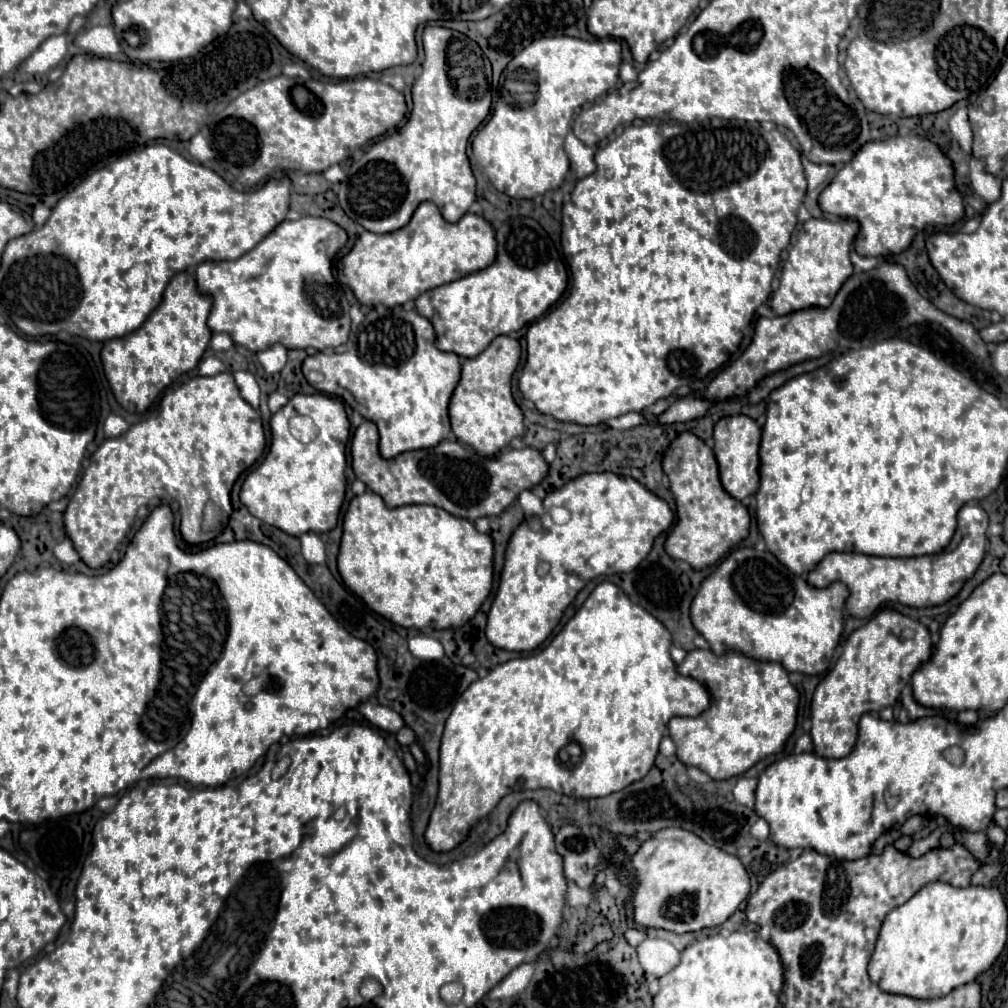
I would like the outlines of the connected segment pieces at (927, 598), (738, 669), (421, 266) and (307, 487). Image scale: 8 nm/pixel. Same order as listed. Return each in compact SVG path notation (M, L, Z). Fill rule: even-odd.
M966 504L958 513L958 529L950 545L936 553L936 555L924 555L924 557L874 557L874 555L862 555L862 553L828 553L816 569L808 573L808 583L812 587L824 589L832 585L834 581L840 581L848 587L850 597L846 601L846 609L852 617L870 617L876 609L880 609L884 603L900 603L906 607L934 607L950 601L956 597L962 589L962 585L976 573L978 565L982 563L984 551L986 551L986 529L988 529L988 515L978 504Z
M694 649L678 665L678 673L700 681L708 689L710 699L712 699L710 707L702 715L674 717L668 723L670 739L676 743L678 759L684 765L696 767L696 769L708 773L712 779L722 781L722 779L730 779L730 777L746 773L752 765L756 765L764 757L780 753L786 747L786 741L796 727L800 697L788 679L788 671L780 663L760 663L760 661L748 659L734 651L728 651L726 655L718 657L708 649Z
M420 203L420 207L414 211L410 223L394 233L376 235L376 233L362 233L352 247L352 251L342 257L342 273L340 281L352 289L356 299L362 305L386 305L386 307L398 307L406 301L414 301L420 293L446 285L448 281L456 281L460 277L466 277L468 273L476 273L480 269L486 269L496 261L496 235L492 225L474 213L466 213L458 223L448 223L440 215L438 207L434 203Z
M322 393L294 395L286 407L282 407L278 413L272 415L270 425L272 425L270 451L268 451L266 459L244 479L242 491L240 491L240 501L250 509L250 513L254 517L262 519L268 525L278 527L280 531L284 531L292 537L300 537L308 531L314 531L314 533L332 531L338 523L340 507L344 503L344 493L346 493L344 469L346 469L346 443L350 437L350 421L346 417L344 405L338 399L322 395ZM294 415L306 415L318 425L318 435L314 441L300 443L298 439L294 439L294 435L290 433L290 419Z

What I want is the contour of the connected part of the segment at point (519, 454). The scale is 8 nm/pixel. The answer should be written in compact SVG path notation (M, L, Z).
M364 421L352 439L354 475L378 493L388 507L402 505L436 505L456 517L476 521L478 517L500 515L508 509L524 489L534 489L548 477L548 463L534 447L504 449L498 457L484 459L472 449L456 441L442 441L432 449L400 453L394 459L382 459L378 451L378 429L372 421Z

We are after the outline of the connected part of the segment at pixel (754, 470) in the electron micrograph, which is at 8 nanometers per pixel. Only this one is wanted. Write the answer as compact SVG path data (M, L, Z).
M724 417L714 425L714 455L720 465L720 481L724 489L738 501L754 495L760 485L760 457L761 427L758 423L746 417Z

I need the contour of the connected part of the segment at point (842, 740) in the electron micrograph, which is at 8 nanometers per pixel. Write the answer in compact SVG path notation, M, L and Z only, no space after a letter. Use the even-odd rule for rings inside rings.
M890 609L880 611L866 625L856 629L848 637L834 669L814 691L810 731L814 751L826 759L850 755L856 745L860 717L864 713L880 713L886 707L894 707L912 673L932 657L932 649L928 627Z

